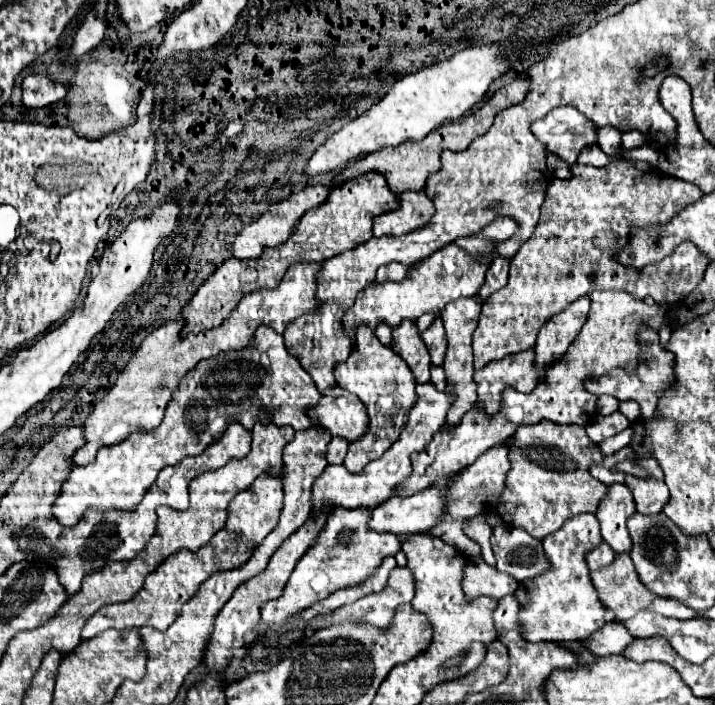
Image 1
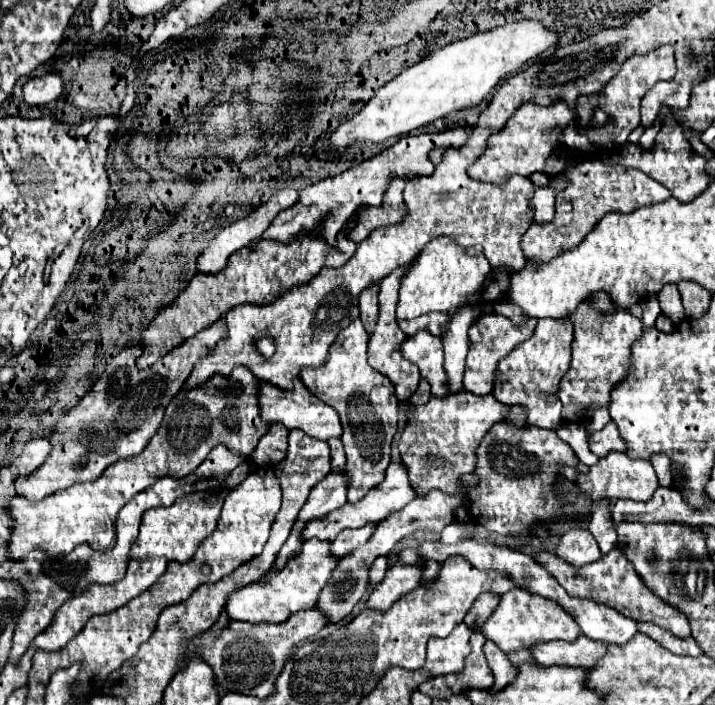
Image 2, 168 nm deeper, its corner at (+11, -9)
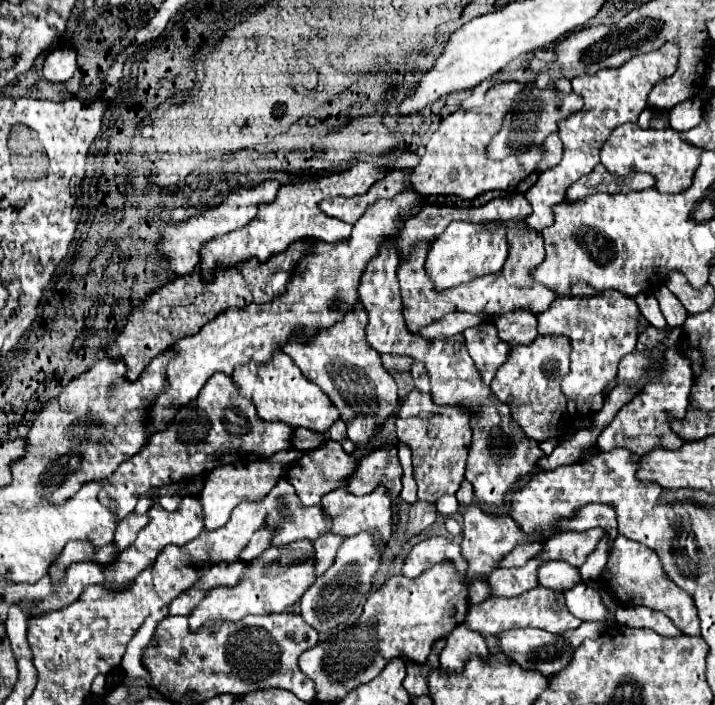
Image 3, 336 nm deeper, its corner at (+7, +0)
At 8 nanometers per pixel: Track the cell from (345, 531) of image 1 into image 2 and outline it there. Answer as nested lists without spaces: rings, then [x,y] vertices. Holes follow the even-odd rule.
[[[308,539],[304,541],[300,553],[296,553],[282,571],[270,571],[264,581],[256,581],[232,593],[232,597],[228,597],[226,601],[230,619],[246,623],[280,623],[286,621],[290,613],[316,607],[320,591],[326,587],[332,571],[338,567],[340,561],[330,553],[330,545],[332,541]]]

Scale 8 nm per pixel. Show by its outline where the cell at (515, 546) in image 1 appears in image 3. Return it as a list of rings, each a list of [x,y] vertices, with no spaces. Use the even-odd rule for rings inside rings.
[[[580,582],[580,584],[576,584],[574,588],[566,590],[564,596],[566,596],[566,606],[568,606],[568,610],[570,610],[576,618],[588,620],[588,622],[600,620],[600,622],[606,624],[606,614],[608,614],[608,612],[606,612],[606,608],[604,608],[602,600],[600,600],[600,594],[598,594],[592,586]]]

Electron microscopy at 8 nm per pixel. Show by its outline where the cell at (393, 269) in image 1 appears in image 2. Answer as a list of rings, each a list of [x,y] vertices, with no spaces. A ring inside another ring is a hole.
[[[372,283],[358,297],[360,321],[364,323],[364,329],[368,331],[368,335],[372,335],[372,331],[376,327],[376,317],[378,317],[378,291],[380,291],[380,285],[378,283]]]

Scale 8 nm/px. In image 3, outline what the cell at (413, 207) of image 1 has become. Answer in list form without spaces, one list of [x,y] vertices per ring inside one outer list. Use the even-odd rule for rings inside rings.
[[[370,194],[352,196],[352,198],[338,196],[338,198],[330,198],[330,200],[322,200],[318,208],[320,208],[326,216],[332,216],[332,218],[344,220],[344,222],[348,222],[348,224],[354,224],[354,222],[366,212],[366,208],[374,204],[372,198],[374,198],[374,196],[370,196]]]

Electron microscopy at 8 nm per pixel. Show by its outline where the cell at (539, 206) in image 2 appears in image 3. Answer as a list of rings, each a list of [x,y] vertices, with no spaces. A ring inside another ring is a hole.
[[[664,44],[660,50],[650,54],[638,54],[620,68],[600,70],[594,76],[576,76],[572,78],[572,88],[582,94],[584,108],[564,120],[558,122],[558,136],[564,146],[564,154],[560,164],[540,174],[536,184],[526,192],[528,202],[532,204],[532,216],[528,216],[526,224],[534,230],[542,230],[552,224],[552,208],[560,204],[566,196],[566,190],[580,178],[590,174],[600,164],[600,148],[612,134],[612,130],[626,122],[636,122],[640,112],[646,108],[646,100],[650,90],[676,72],[678,66],[678,48],[676,44]]]

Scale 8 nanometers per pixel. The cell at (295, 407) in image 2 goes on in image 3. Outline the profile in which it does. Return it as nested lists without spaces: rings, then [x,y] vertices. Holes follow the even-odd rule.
[[[276,350],[272,360],[256,364],[248,362],[242,366],[236,366],[232,372],[232,380],[238,388],[238,392],[248,398],[262,420],[266,422],[284,422],[292,428],[308,428],[314,432],[326,432],[332,422],[336,422],[340,416],[336,412],[336,406],[330,402],[324,392],[310,380],[302,376],[302,372],[292,364],[292,358],[284,354],[282,350]]]

